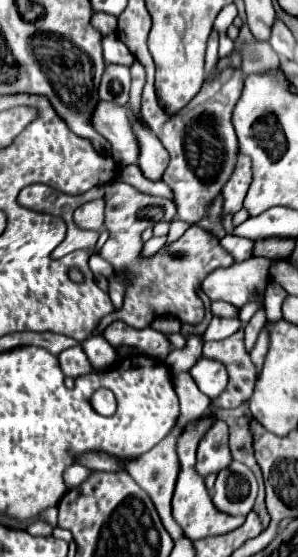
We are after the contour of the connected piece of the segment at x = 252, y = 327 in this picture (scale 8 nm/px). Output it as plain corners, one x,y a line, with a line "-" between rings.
259,309
259,311
251,317
251,321
245,325
245,349
247,349
247,351
251,351
251,349
255,347
257,337
259,337
263,325
265,325
265,319
267,319
267,317
265,317
265,309

